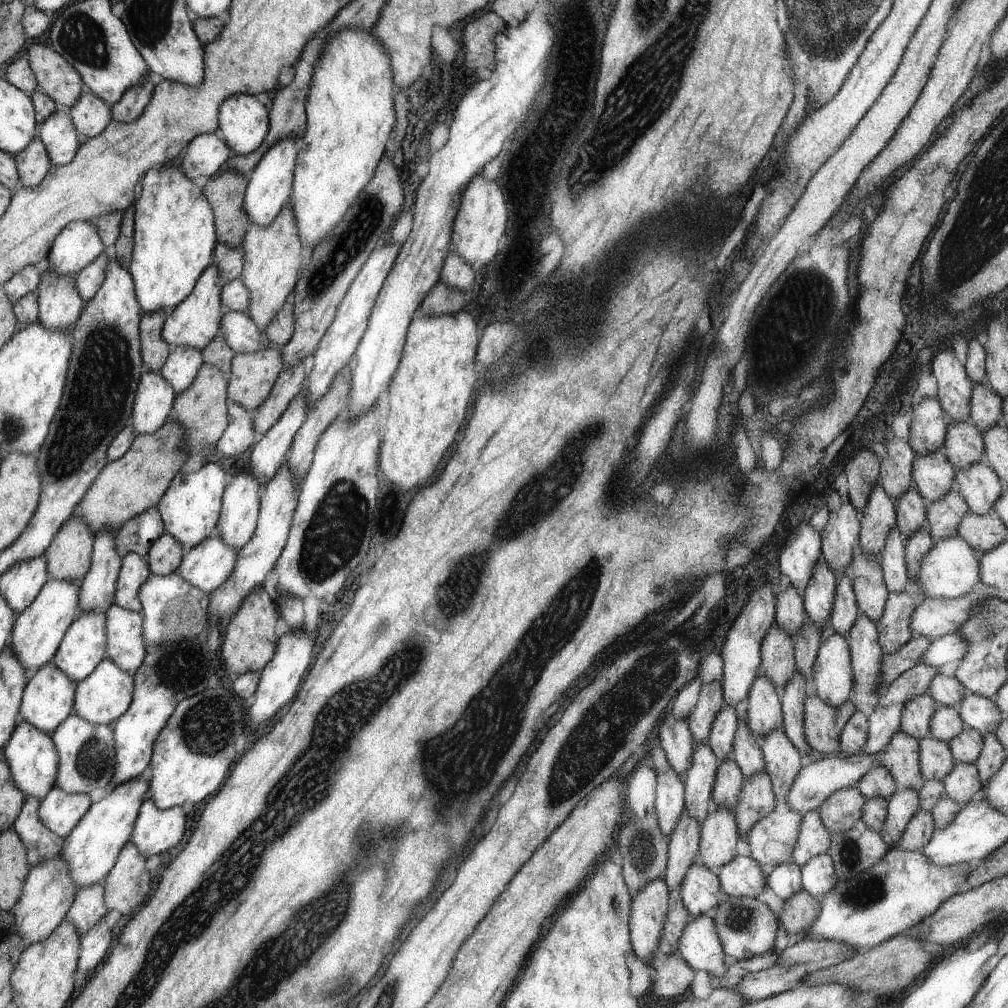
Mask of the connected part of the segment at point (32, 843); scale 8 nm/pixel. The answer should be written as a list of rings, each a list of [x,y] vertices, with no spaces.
[[[26,796],[21,814],[14,823],[14,830],[21,836],[28,849],[28,861],[31,868],[56,856],[63,849],[65,840],[52,832],[41,820],[38,809],[41,800],[35,796]]]

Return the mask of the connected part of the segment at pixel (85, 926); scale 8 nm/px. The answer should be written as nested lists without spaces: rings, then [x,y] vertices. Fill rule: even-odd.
[[[102,880],[92,887],[77,890],[66,919],[76,925],[79,933],[86,934],[108,911],[105,905],[105,884]]]

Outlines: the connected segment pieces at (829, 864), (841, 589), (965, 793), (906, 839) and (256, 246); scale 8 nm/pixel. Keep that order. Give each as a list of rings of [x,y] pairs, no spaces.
[[[829,853],[811,858],[801,868],[801,881],[803,890],[816,896],[828,894],[837,883],[836,865]]]
[[[842,574],[838,580],[836,598],[830,617],[830,631],[848,637],[860,614],[860,609],[853,591],[851,577],[848,574]]]
[[[955,763],[955,767],[943,778],[944,795],[962,808],[972,800],[976,792],[983,789],[975,764]]]
[[[920,809],[909,822],[897,846],[906,851],[921,851],[930,842],[935,829],[931,813]]]
[[[285,207],[268,226],[253,223],[241,244],[245,250],[245,261],[241,279],[251,294],[249,315],[262,331],[284,306],[288,294],[295,289],[300,272],[300,256],[302,256],[302,239],[297,227],[297,217],[293,208]]]

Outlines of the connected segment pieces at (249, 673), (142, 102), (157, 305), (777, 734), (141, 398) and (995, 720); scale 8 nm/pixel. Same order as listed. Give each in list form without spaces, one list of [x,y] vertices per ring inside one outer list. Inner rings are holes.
[[[262,586],[258,587],[253,594],[245,596],[237,614],[223,626],[225,633],[219,654],[220,664],[224,665],[227,672],[234,676],[232,690],[236,696],[242,698],[247,709],[255,698],[259,672],[271,662],[276,654],[276,624],[278,624],[276,604],[268,596],[265,586]]]
[[[148,74],[148,77],[138,83],[137,86],[130,87],[125,92],[124,98],[113,104],[113,118],[123,123],[136,120],[142,114],[148,102],[150,102],[153,90],[154,82],[152,82]]]
[[[179,163],[168,164],[164,167],[153,168],[148,171],[142,180],[142,194],[140,194],[137,203],[134,202],[133,207],[135,210],[133,218],[135,226],[133,239],[135,242],[128,269],[133,275],[133,280],[136,282],[137,299],[141,303],[143,314],[146,311],[170,312],[170,310],[176,308],[182,300],[186,299],[193,292],[193,288],[197,286],[197,280],[215,262],[215,246],[218,240],[216,240],[216,217],[213,215],[213,207],[209,203],[204,189],[194,184],[194,181],[183,171]]]
[[[783,728],[774,729],[762,740],[765,772],[771,776],[776,802],[786,803],[794,779],[802,770],[801,753]]]
[[[160,371],[142,373],[134,401],[132,424],[137,434],[153,433],[164,427],[172,417],[176,398],[176,389]]]
[[[966,693],[957,710],[960,713],[961,719],[966,728],[976,729],[983,735],[986,733],[995,733],[1005,717],[1004,713],[998,708],[998,705],[994,700],[990,700],[989,698],[974,693]]]

